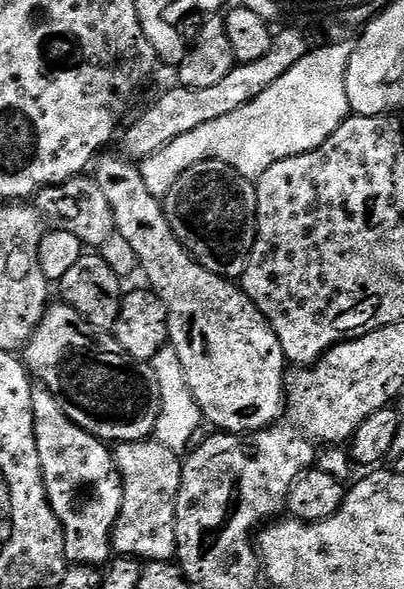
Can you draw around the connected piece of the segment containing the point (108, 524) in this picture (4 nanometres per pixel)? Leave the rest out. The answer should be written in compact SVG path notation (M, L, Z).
M35 388L32 392L32 416L46 495L64 532L66 561L80 566L105 567L112 558L114 525L124 500L122 477L111 447L68 420L52 392L47 390Z

